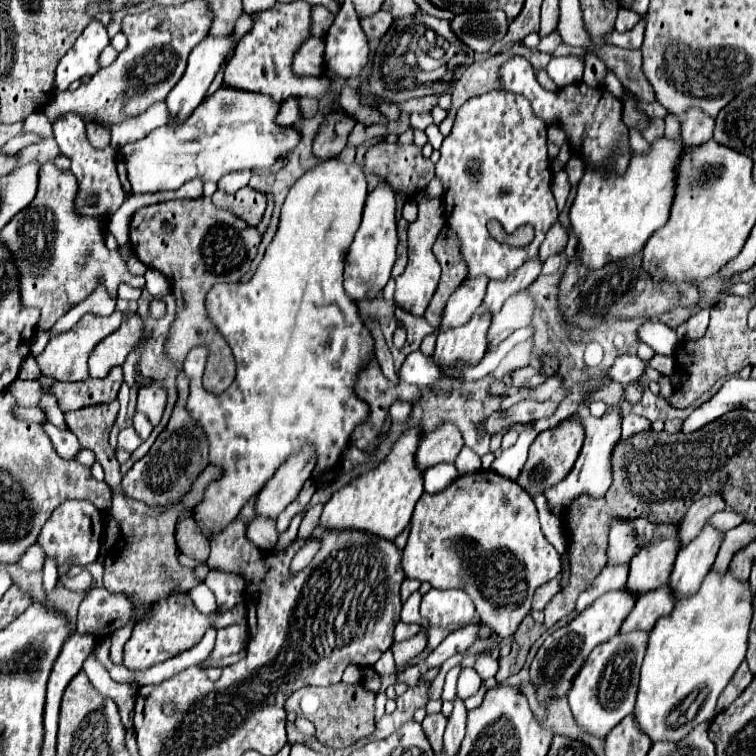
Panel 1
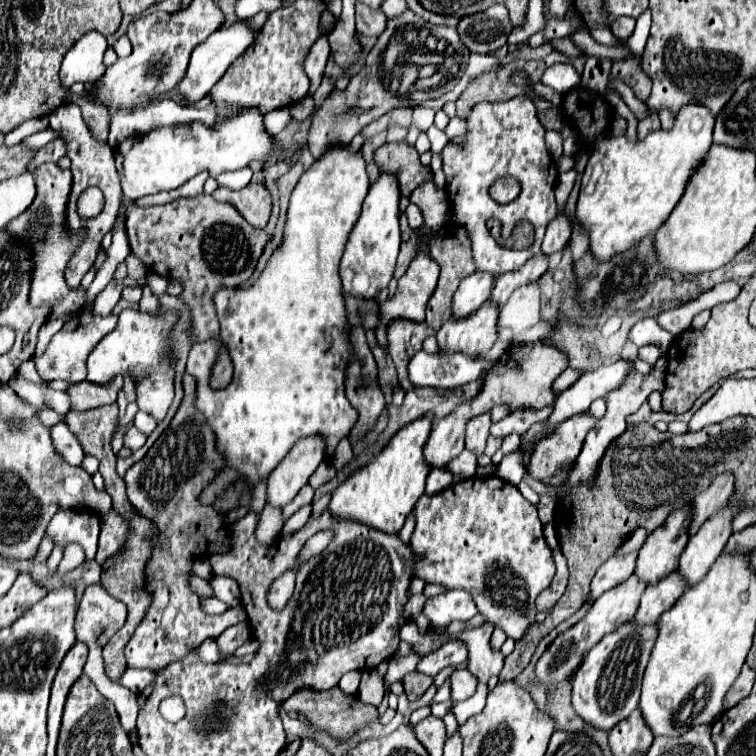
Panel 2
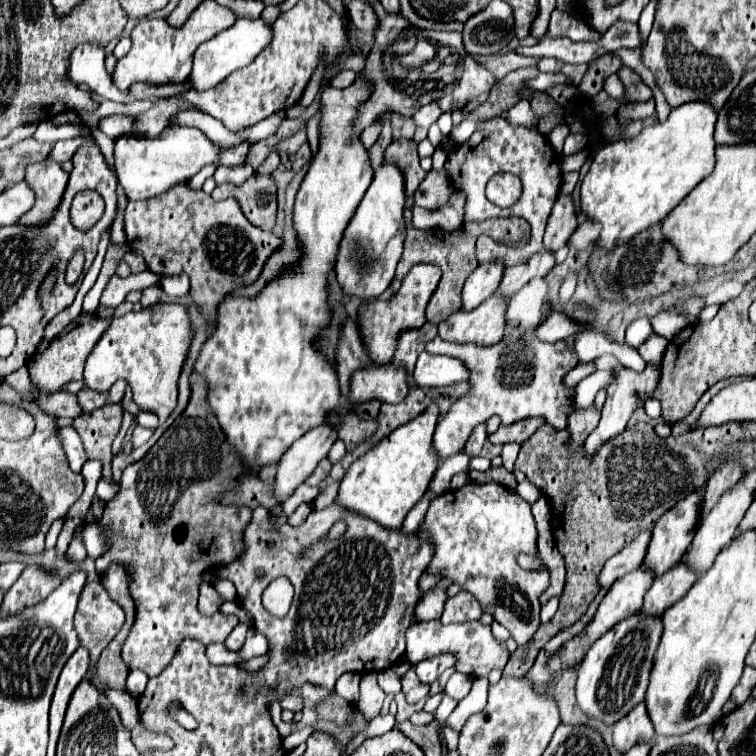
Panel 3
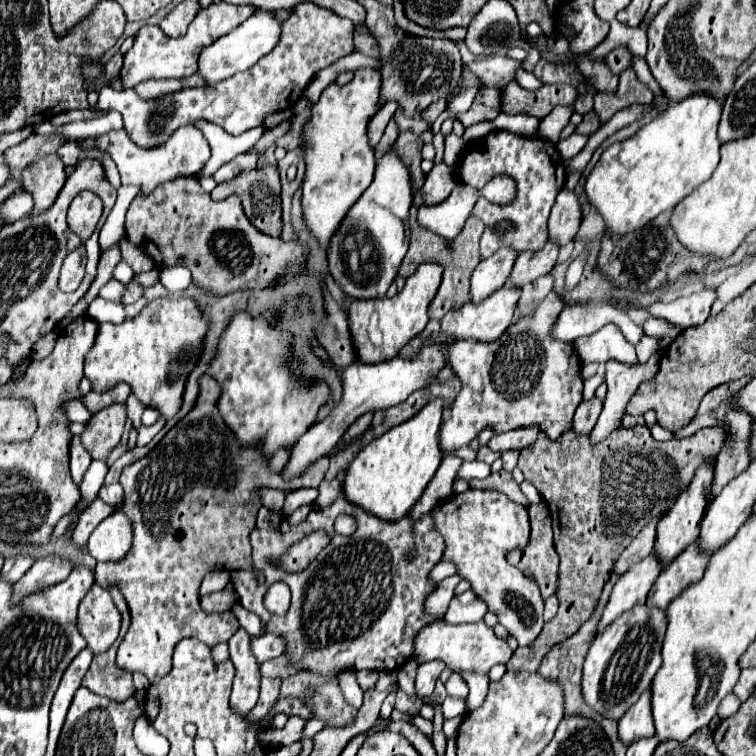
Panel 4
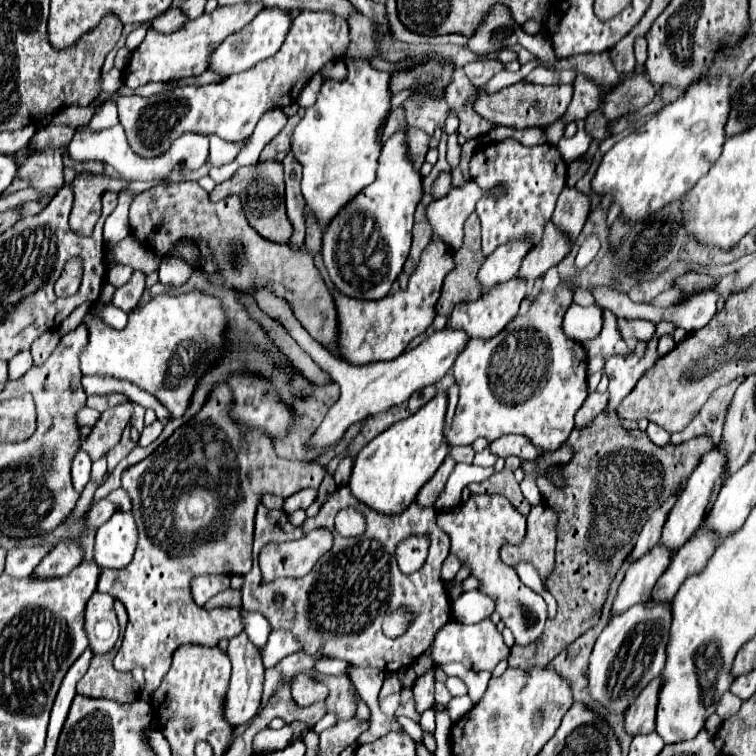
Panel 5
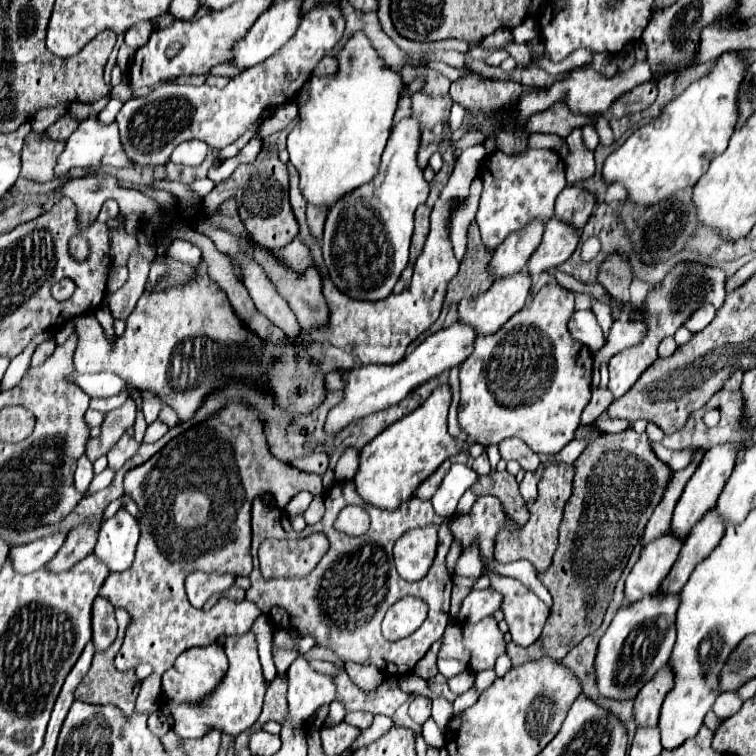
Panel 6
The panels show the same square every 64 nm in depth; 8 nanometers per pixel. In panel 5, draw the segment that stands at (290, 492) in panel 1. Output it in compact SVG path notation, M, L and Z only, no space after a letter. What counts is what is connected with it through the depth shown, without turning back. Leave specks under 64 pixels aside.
M252 288L256 292L258 304L264 312L268 312L270 316L278 318L284 328L290 332L290 336L298 342L298 346L302 350L306 350L312 360L332 376L332 380L340 386L340 398L338 402L328 410L326 418L322 420L322 424L318 426L318 430L310 436L306 448L312 454L320 454L322 450L326 450L328 446L340 442L340 438L344 436L344 432L348 430L350 424L360 422L364 418L370 418L374 414L380 414L384 410L390 410L392 406L398 406L402 402L406 402L414 392L424 390L430 384L436 384L450 368L452 368L452 360L456 360L456 352L460 352L460 348L464 348L464 340L468 340L468 336L464 336L464 332L460 330L450 330L444 328L436 334L432 334L428 340L424 340L418 348L408 350L404 354L400 354L396 360L390 362L374 362L374 364L364 364L364 366L354 366L342 360L336 360L322 344L318 344L316 340L312 340L312 336L302 328L302 324L292 316L288 304L274 296L272 292L264 290L264 288Z

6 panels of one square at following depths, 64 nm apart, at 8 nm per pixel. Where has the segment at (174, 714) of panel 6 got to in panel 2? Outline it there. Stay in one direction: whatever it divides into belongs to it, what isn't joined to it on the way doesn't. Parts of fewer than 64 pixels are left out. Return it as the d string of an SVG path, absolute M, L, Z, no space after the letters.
M247 621L240 622L226 629L217 639L222 656L230 656L230 650L237 650L250 638L250 627Z

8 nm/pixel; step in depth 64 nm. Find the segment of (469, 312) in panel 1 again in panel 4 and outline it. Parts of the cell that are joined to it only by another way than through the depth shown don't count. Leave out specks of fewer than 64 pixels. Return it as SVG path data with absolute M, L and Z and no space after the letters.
M500 250L496 252L496 256L482 260L476 266L470 280L470 302L480 304L486 296L494 294L500 286L504 286L504 280L512 270L514 260L516 260L516 252L508 252L508 250Z

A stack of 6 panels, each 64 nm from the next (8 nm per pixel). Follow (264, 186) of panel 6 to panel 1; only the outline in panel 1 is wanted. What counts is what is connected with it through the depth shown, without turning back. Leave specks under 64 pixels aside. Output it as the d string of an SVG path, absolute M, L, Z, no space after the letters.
M242 188L236 194L226 194L222 190L216 190L216 194L212 196L212 202L216 208L228 210L240 216L250 226L256 226L260 222L266 208L266 196L252 188Z

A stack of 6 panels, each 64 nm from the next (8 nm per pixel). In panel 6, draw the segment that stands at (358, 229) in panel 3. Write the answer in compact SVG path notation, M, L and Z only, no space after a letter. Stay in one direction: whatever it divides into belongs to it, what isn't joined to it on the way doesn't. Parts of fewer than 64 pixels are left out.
M412 116L400 120L388 138L376 178L352 190L348 196L344 196L344 200L340 200L340 204L334 204L328 212L322 240L324 264L336 288L350 298L386 298L400 278L400 272L408 266L414 212L428 198L428 182L422 176L422 168L416 164L418 140L418 120L414 120Z

